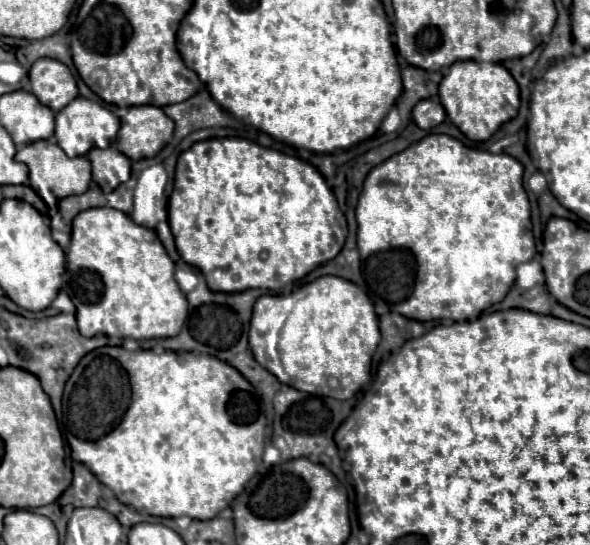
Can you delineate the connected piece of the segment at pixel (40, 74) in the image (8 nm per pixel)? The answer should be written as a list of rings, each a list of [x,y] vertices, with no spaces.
[[[40,58],[32,64],[28,72],[32,94],[44,104],[50,106],[54,112],[62,110],[68,102],[78,96],[76,80],[70,68],[52,58]]]

